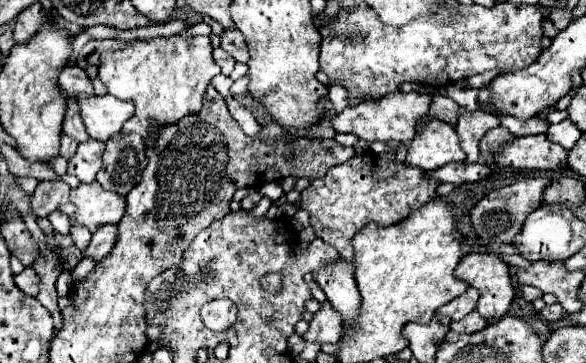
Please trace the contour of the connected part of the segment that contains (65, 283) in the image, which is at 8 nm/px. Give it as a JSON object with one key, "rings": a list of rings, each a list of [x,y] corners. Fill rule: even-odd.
{"rings":[[[63,271],[56,282],[56,292],[60,298],[68,298],[72,287],[72,275]]]}

